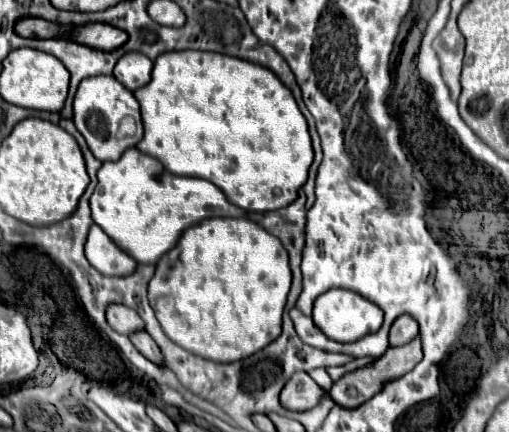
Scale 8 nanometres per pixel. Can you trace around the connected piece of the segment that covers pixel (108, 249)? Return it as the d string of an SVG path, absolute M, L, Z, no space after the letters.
M91 225L85 243L85 257L99 273L111 277L125 277L137 269L137 261L125 255L125 251L121 251L99 225Z

